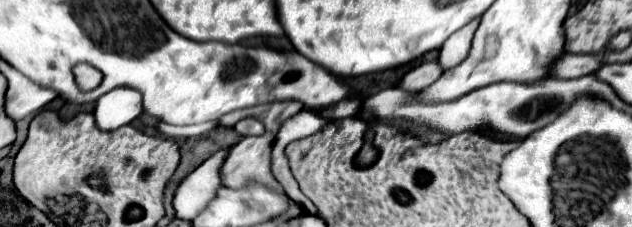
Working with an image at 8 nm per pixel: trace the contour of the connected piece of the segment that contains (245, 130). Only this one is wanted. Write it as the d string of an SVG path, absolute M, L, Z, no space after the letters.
M249 116L249 118L239 120L239 122L235 124L235 130L237 130L241 136L259 136L259 134L265 132L265 126L263 126L263 122L261 122L259 118Z

